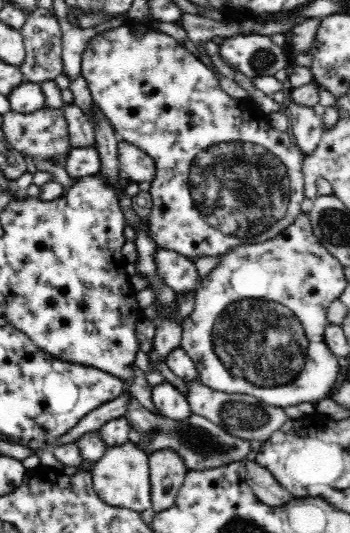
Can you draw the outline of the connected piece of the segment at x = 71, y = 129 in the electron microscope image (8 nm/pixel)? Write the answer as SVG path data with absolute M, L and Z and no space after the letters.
M73 103L63 109L68 126L68 144L70 149L96 148L94 126L84 116L84 113Z

